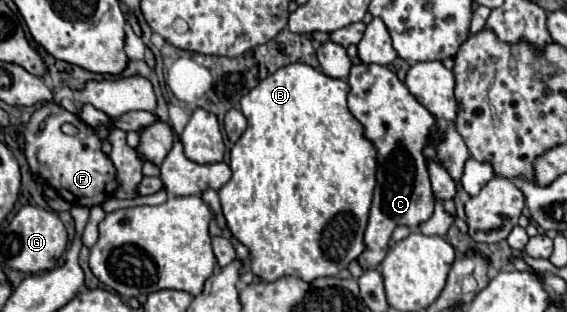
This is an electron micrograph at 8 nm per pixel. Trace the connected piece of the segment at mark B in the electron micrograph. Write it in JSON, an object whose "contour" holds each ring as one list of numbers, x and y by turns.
{"contour":[[291,63,281,69,277,69,273,75,263,79,253,91,249,91,241,99,241,111,247,119,247,129,241,135,241,139,231,147,231,157,229,157,229,167,233,171,229,183,225,183,219,189,221,197,221,207,223,207,223,217,233,233,233,237,243,243,249,249,249,259,251,259,251,271,263,281,275,281,279,277,299,277,303,281,313,281,319,277,337,277,347,265,357,259,365,251,363,243,363,233,367,227,367,217,369,217,369,205,371,205,371,195,375,187,375,147,363,137,363,127,359,121,353,119,353,115,347,109,347,93,349,85,347,81,341,79,331,79,313,67,305,63]]}

